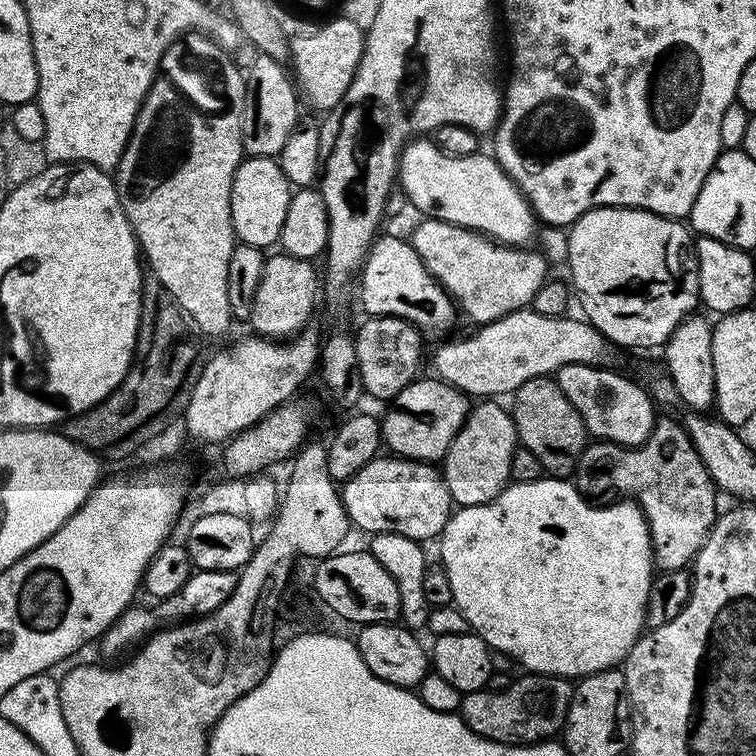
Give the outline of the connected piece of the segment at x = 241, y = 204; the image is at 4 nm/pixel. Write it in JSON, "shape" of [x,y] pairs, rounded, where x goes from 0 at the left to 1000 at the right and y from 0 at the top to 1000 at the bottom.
{"shape":[[[333,206],[324,210],[312,224],[307,235],[307,302],[312,307],[312,316],[319,324],[329,323],[333,328],[354,328],[366,321],[373,304],[373,294],[378,291],[378,278],[386,266],[389,245],[373,230],[369,210],[358,206]]]}

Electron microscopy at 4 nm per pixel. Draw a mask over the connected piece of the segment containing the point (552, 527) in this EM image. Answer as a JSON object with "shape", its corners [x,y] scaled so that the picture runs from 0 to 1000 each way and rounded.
{"shape":[[[746,632],[677,638],[659,659],[648,664],[599,676],[587,702],[579,710],[583,741],[581,745],[594,765],[595,780],[599,782],[598,798],[619,820],[620,832],[638,843],[647,857],[657,864],[668,862],[675,872],[684,873],[693,882],[689,885],[704,892],[771,897],[803,884],[816,882],[853,835],[852,808],[865,766],[862,706],[857,702],[857,689],[853,688],[845,667],[817,664],[808,675],[788,675],[774,657],[772,661],[767,657],[767,651],[759,642],[751,639],[757,638]]]}

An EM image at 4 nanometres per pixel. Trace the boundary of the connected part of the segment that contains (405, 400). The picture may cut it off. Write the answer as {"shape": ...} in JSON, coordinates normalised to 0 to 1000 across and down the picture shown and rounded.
{"shape":[[[552,500],[524,522],[524,528],[517,530],[515,540],[519,541],[505,550],[505,582],[512,597],[532,603],[536,608],[582,611],[593,599],[595,585],[603,578],[608,565],[614,562],[614,554],[622,544],[622,529],[615,520],[606,517],[604,513],[597,513],[585,503]]]}

